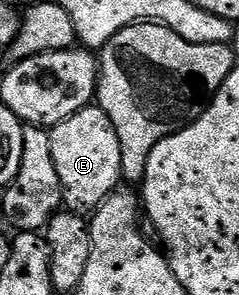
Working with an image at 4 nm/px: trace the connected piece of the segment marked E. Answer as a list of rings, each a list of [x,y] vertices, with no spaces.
[[[88,107],[50,126],[49,132],[53,143],[53,163],[57,167],[57,179],[61,179],[66,208],[80,215],[94,213],[123,181],[121,143],[117,143],[117,131],[113,131],[109,115],[105,115],[101,108]]]

